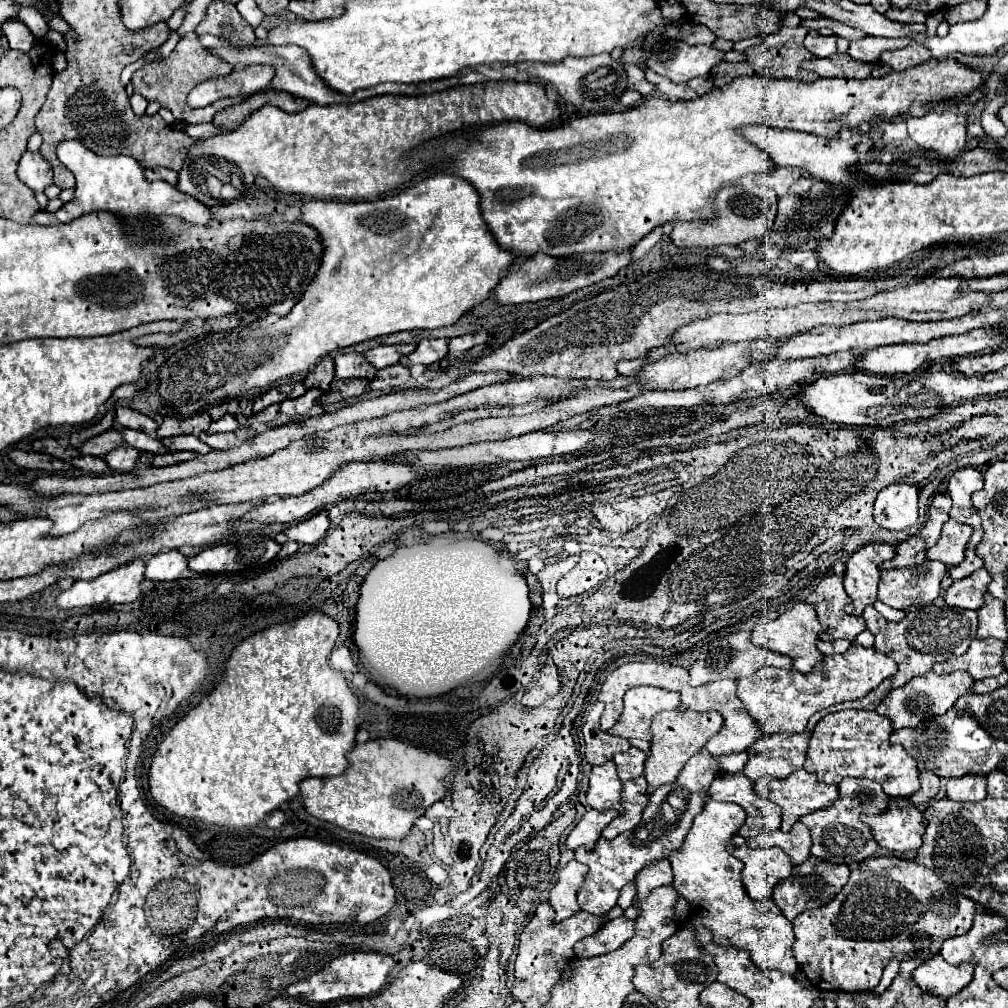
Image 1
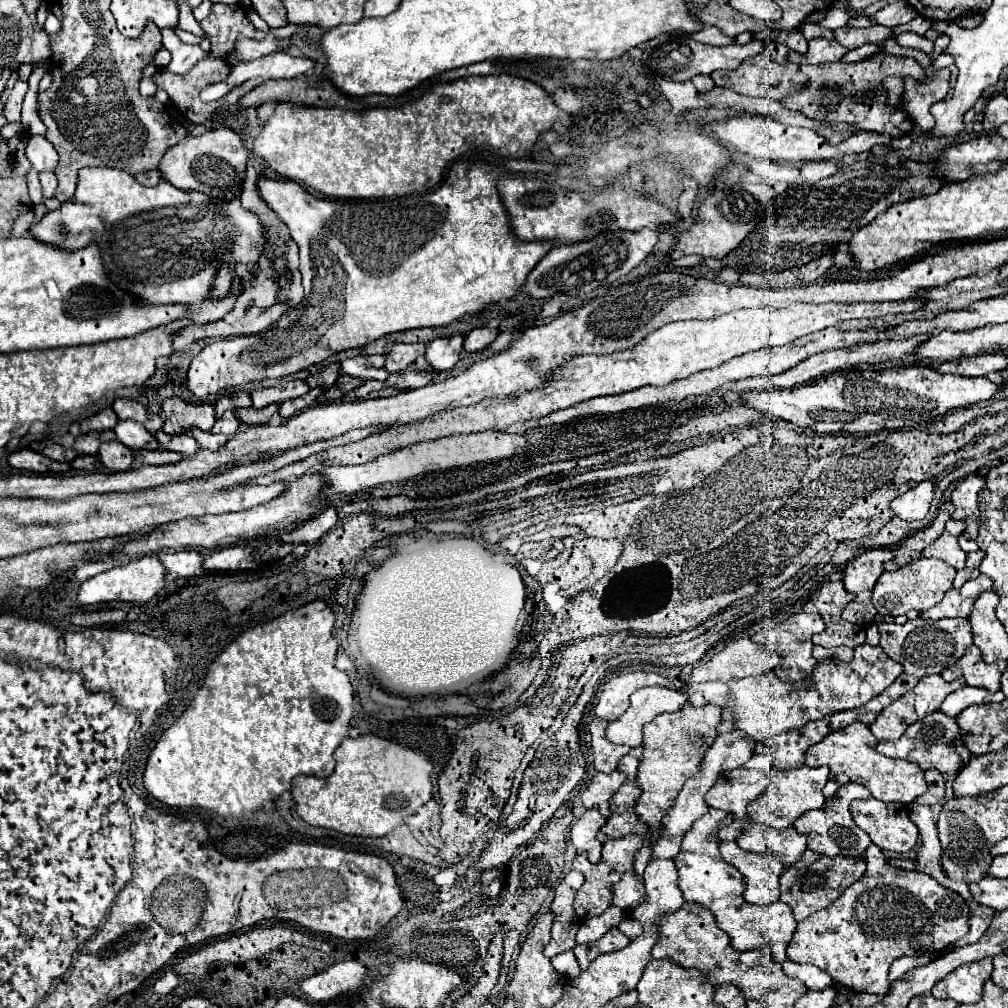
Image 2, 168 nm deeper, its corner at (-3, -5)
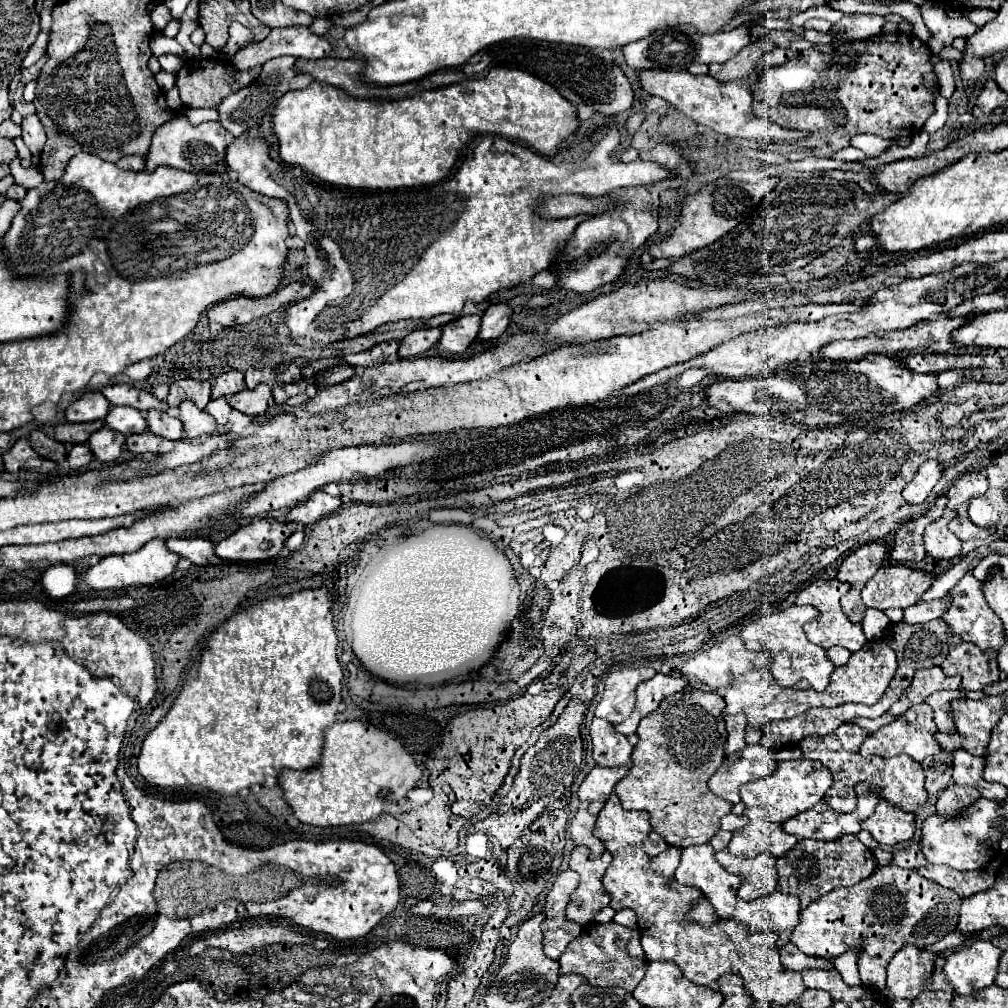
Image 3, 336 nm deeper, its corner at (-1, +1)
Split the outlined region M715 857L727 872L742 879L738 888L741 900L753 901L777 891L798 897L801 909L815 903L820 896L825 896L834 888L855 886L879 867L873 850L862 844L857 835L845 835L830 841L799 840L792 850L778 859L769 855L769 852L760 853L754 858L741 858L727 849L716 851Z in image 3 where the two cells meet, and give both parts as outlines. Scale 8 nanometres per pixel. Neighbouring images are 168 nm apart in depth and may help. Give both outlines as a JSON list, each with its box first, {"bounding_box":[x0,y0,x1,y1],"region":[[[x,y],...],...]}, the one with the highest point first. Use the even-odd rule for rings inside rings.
[{"bounding_box":[777,835,879,909],"region":[[[845,835],[830,841],[799,840],[792,850],[777,859],[777,892],[798,897],[803,909],[834,888],[851,887],[862,882],[876,871],[876,867],[879,864],[873,850],[862,844],[857,835]]]},{"bounding_box":[715,849,777,901],"region":[[[723,849],[716,851],[715,857],[727,872],[742,879],[738,888],[741,900],[753,901],[777,891],[777,859],[769,852],[760,853],[754,858],[741,858]]]}]

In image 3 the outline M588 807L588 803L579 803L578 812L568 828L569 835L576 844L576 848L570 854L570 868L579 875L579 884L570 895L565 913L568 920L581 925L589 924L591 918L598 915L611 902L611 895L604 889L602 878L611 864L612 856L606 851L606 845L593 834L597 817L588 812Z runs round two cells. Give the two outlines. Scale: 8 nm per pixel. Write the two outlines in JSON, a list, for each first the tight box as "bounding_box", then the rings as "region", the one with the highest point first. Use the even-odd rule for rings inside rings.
[{"bounding_box":[568,803,606,858],"region":[[[579,803],[578,812],[571,820],[568,831],[576,846],[588,847],[589,857],[600,858],[606,851],[606,845],[593,834],[597,817],[588,812],[588,807],[588,803]]]},{"bounding_box":[566,846,611,924],"region":[[[576,846],[572,850],[570,868],[579,875],[579,884],[566,906],[568,920],[575,924],[589,924],[592,917],[610,905],[611,895],[604,889],[602,878],[611,859],[608,851],[604,851],[600,858],[592,859],[586,846]]]}]

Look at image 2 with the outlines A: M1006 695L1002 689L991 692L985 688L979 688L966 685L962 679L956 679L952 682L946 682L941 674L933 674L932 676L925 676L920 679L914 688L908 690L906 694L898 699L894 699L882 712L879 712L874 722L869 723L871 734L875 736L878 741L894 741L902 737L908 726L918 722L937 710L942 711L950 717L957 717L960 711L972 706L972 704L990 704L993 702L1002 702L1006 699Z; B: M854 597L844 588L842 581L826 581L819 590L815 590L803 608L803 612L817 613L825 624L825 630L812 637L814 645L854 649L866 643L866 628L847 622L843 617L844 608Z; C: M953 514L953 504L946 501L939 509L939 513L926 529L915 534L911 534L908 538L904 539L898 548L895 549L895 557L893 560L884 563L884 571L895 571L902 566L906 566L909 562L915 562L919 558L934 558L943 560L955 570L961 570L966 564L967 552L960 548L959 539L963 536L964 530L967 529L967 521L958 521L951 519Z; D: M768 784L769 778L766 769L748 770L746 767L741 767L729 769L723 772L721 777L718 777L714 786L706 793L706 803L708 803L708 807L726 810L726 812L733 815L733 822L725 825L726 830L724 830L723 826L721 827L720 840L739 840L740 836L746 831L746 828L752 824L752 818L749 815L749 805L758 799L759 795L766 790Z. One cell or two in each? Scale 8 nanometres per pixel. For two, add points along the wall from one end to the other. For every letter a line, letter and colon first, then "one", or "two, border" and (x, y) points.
A: two, border (965, 685), (952, 691), (941, 702), (939, 709)
B: one
C: two, border (950, 519), (945, 523), (941, 534), (922, 552), (923, 556)
D: one

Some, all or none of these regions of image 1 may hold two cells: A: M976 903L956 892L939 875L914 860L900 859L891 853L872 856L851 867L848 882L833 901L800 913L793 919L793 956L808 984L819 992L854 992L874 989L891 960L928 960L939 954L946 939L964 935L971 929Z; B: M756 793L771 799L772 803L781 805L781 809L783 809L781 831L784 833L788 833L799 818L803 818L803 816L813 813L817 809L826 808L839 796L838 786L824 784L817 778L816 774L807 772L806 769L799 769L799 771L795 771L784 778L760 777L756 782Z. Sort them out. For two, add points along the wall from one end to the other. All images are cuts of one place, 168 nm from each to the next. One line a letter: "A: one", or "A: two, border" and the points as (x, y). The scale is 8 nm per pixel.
A: one
B: one

